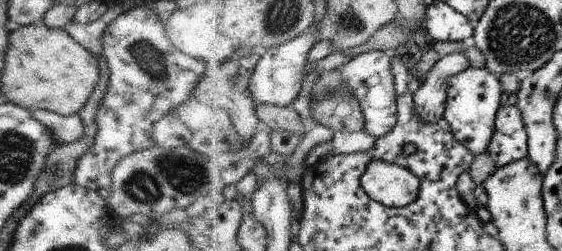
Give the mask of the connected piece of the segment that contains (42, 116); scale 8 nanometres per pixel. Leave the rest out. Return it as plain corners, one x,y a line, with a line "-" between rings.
32,110
31,115
51,132
56,144
72,144
84,136
79,113
62,116
49,110

